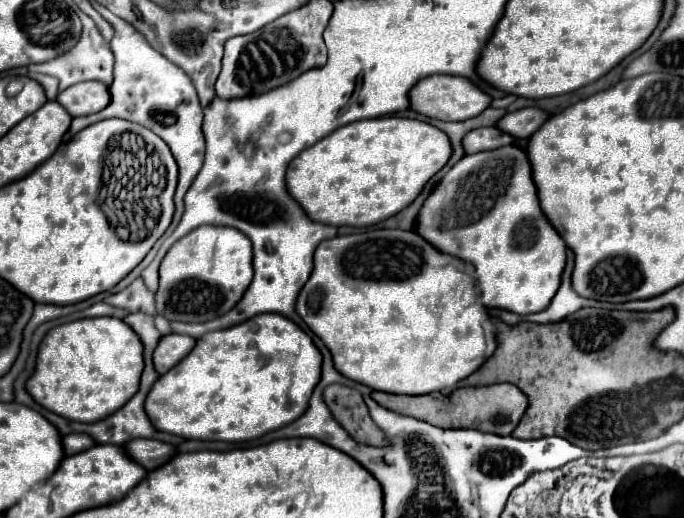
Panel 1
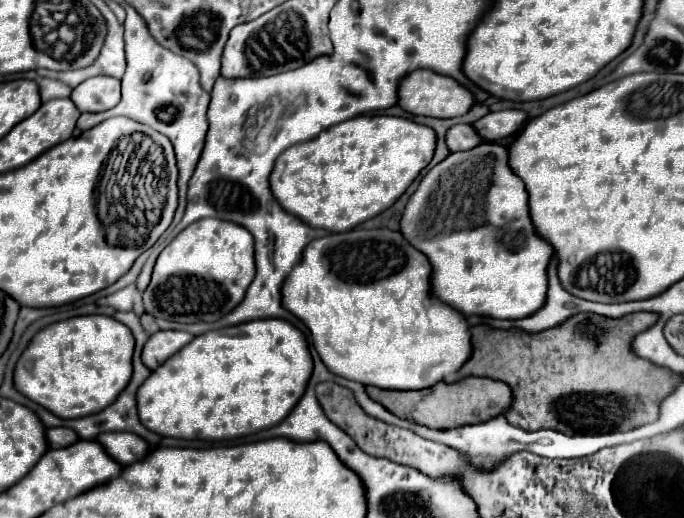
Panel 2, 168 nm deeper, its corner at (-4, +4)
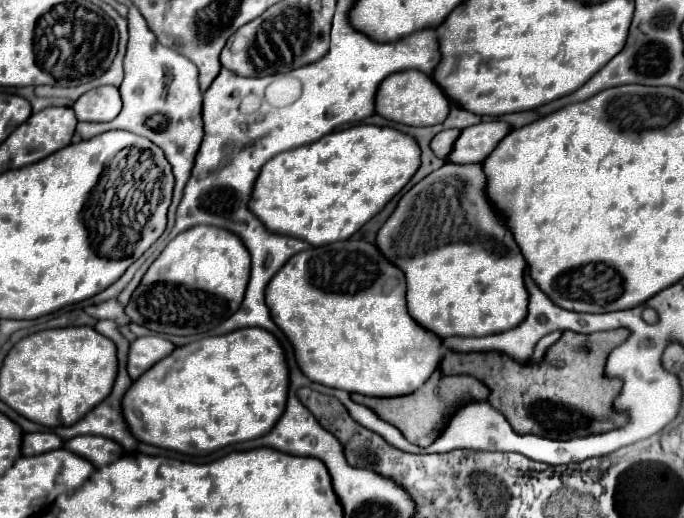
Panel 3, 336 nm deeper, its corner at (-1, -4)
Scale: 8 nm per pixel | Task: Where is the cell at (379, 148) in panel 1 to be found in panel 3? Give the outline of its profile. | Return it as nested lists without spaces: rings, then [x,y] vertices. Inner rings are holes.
[[[353,125],[267,161],[249,207],[269,231],[299,237],[313,247],[345,241],[411,181],[419,163],[421,149],[413,137],[393,127]]]

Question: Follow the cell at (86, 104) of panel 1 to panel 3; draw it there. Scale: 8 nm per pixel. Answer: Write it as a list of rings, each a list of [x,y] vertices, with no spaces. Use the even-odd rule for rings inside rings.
[[[109,85],[91,89],[75,101],[73,111],[77,121],[111,121],[121,111],[119,89]]]

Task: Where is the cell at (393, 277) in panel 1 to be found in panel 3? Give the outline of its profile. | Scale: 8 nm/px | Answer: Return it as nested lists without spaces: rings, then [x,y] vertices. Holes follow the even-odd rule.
[[[339,241],[301,251],[269,281],[265,301],[273,321],[289,337],[303,373],[321,385],[361,393],[369,397],[411,395],[439,369],[443,359],[443,339],[421,327],[405,305],[405,273],[393,265],[377,245],[367,241]]]

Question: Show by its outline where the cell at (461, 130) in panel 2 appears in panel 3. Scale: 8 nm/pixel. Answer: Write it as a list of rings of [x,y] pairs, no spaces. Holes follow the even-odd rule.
[[[447,129],[447,131],[437,133],[437,135],[433,137],[433,141],[431,141],[433,153],[435,153],[439,159],[447,159],[449,153],[451,153],[451,149],[453,149],[453,145],[455,145],[455,141],[457,141],[457,137],[459,137],[459,133],[461,133],[459,129]]]

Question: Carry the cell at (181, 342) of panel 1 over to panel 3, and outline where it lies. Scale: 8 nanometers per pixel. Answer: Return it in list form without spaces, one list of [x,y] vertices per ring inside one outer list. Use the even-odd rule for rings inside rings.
[[[139,337],[131,343],[129,351],[129,375],[131,379],[141,377],[153,363],[165,359],[165,355],[171,355],[175,345],[163,337]]]

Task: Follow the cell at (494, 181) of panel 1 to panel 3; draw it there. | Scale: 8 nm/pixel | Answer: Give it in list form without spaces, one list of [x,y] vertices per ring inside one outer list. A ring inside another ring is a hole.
[[[445,163],[443,167],[439,167],[437,171],[433,171],[431,175],[427,175],[423,181],[419,181],[415,187],[411,187],[401,197],[401,201],[399,201],[397,209],[393,211],[393,215],[379,229],[379,233],[377,233],[377,247],[381,249],[381,253],[387,259],[393,259],[393,263],[397,263],[397,267],[401,267],[405,271],[409,315],[413,315],[413,319],[417,319],[417,323],[423,323],[425,329],[433,331],[435,335],[439,335],[443,339],[447,339],[449,335],[477,335],[477,337],[481,337],[481,335],[493,335],[497,331],[505,331],[509,327],[517,327],[521,321],[525,321],[527,305],[529,305],[529,295],[527,295],[523,273],[525,273],[527,261],[525,261],[519,245],[515,243],[513,233],[507,227],[507,219],[503,215],[499,215],[497,207],[491,203],[491,199],[487,195],[487,175],[485,175],[481,163],[465,163],[465,165]]]

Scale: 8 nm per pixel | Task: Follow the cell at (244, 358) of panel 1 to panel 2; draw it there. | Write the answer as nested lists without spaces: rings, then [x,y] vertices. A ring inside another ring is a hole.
[[[256,319],[208,331],[184,345],[140,385],[138,415],[144,427],[176,439],[226,441],[280,423],[298,403],[312,375],[304,335],[284,319]]]

